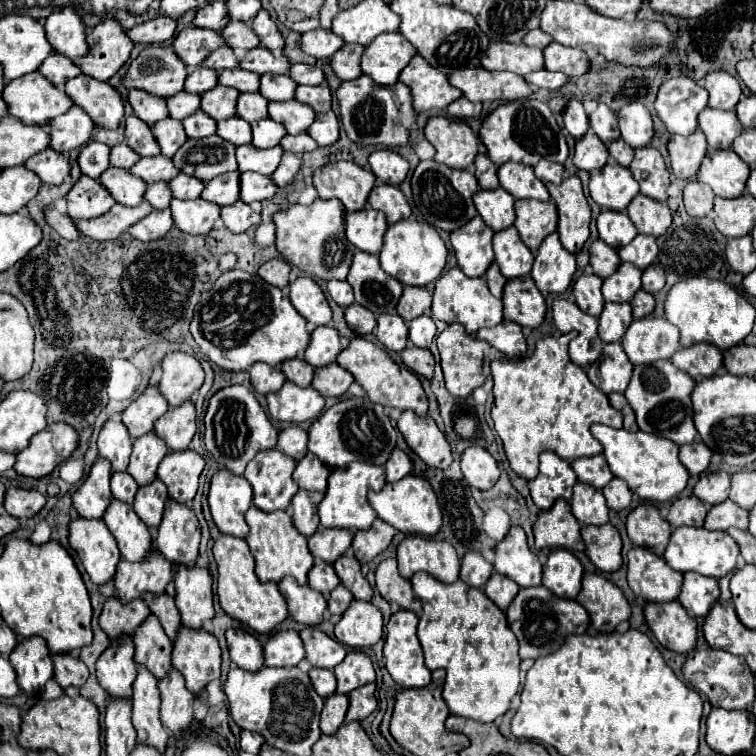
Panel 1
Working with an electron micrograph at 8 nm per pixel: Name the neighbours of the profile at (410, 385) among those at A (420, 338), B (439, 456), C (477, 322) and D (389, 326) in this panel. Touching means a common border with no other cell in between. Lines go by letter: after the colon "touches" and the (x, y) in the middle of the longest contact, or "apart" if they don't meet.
A: apart
B: touches (415, 412)
C: apart
D: touches (385, 349)

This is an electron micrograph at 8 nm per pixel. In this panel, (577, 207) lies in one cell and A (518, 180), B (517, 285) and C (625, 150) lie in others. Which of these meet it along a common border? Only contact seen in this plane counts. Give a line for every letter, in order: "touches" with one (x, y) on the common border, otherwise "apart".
A: touches (548, 191)
B: apart
C: apart

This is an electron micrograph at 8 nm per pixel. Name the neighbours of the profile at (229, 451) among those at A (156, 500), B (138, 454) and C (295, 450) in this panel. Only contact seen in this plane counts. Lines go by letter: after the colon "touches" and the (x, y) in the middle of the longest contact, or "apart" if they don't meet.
A: apart
B: apart
C: touches (277, 438)

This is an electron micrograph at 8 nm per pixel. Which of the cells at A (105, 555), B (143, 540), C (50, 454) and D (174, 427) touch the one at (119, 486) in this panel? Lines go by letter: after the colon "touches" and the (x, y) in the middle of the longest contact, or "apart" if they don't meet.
A: apart
B: touches (122, 501)
C: apart
D: apart

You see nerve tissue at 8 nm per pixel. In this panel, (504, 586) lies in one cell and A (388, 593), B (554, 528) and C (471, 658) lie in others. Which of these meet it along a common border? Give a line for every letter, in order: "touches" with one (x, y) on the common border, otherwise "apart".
A: apart
B: apart
C: touches (492, 600)

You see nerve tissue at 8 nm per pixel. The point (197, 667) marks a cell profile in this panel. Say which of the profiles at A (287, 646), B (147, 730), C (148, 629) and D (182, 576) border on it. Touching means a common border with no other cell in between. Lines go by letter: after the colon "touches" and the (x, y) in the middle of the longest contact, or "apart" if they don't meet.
A: apart
B: apart
C: touches (171, 653)
D: touches (191, 627)

